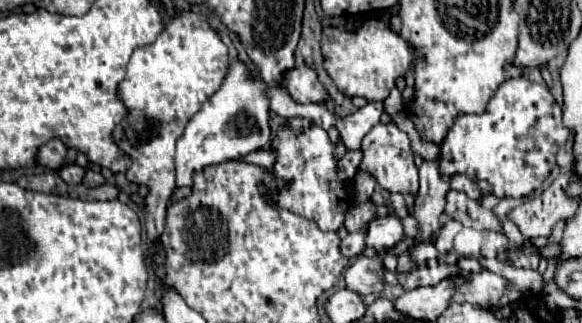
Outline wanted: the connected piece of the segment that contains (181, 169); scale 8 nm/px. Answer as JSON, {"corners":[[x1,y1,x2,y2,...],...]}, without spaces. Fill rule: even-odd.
{"corners":[[242,61,230,65,222,87,204,103,200,113,196,113,180,139,176,141,176,187,190,187,192,173,232,159,240,159,256,149,270,145,270,125,268,125,268,99,264,81,254,79,256,71,250,71]]}

